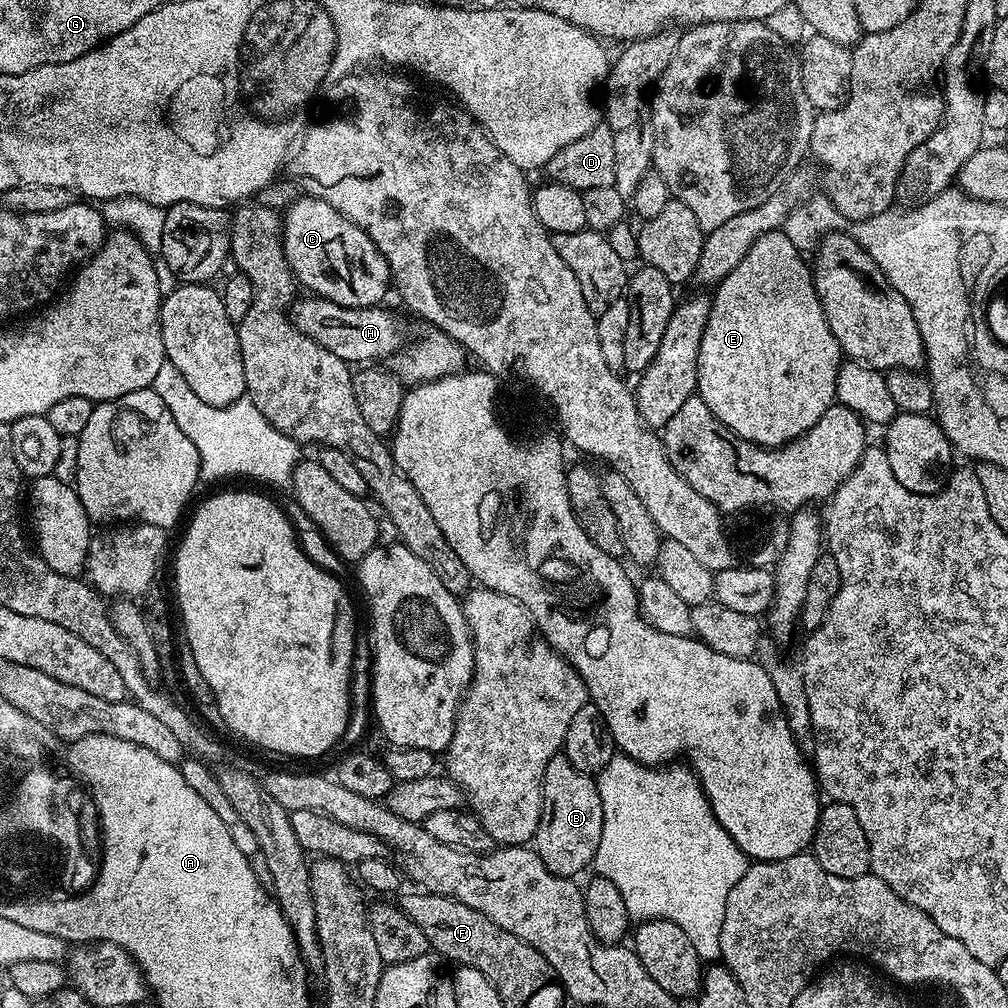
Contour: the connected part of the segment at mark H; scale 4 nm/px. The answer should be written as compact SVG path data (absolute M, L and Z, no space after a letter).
M315 294L305 295L297 299L290 309L293 324L302 334L314 338L318 346L326 346L330 354L338 354L350 366L364 366L369 362L378 362L380 358L387 359L401 347L400 320L392 312L387 312L384 306L374 308L351 308L338 306L338 302L324 300Z

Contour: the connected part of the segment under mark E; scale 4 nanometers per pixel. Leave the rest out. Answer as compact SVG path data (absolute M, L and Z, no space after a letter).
M777 230L770 234L762 234L762 238L758 238L758 242L754 242L754 246L750 246L750 250L746 250L746 256L742 258L742 262L738 262L738 266L734 266L734 270L730 270L730 274L726 274L726 278L715 285L713 292L716 293L711 293L710 296L712 302L710 318L706 318L706 330L702 334L702 342L698 346L696 390L702 398L702 402L706 402L706 406L710 406L710 414L714 414L714 418L718 418L718 422L722 422L733 434L763 448L781 448L791 440L797 440L812 429L814 422L818 422L818 418L822 418L822 414L826 414L828 407L837 403L836 383L842 363L840 343L830 330L830 322L826 322L822 302L818 302L818 294L812 281L812 269L809 261L804 261L804 256L805 253L796 248L794 242L790 242L790 238L786 238L784 231Z

